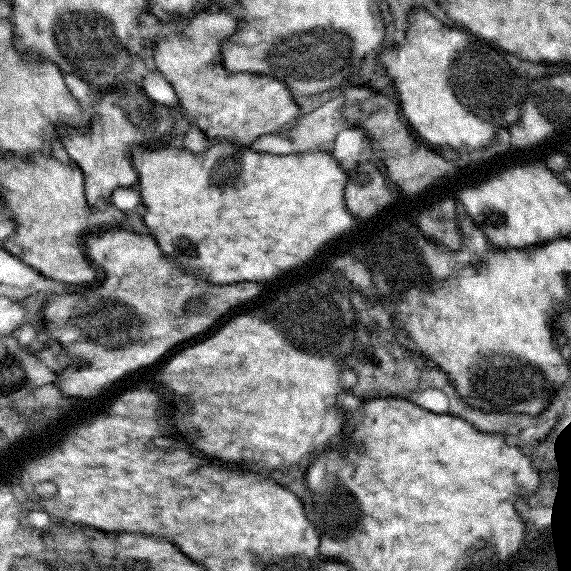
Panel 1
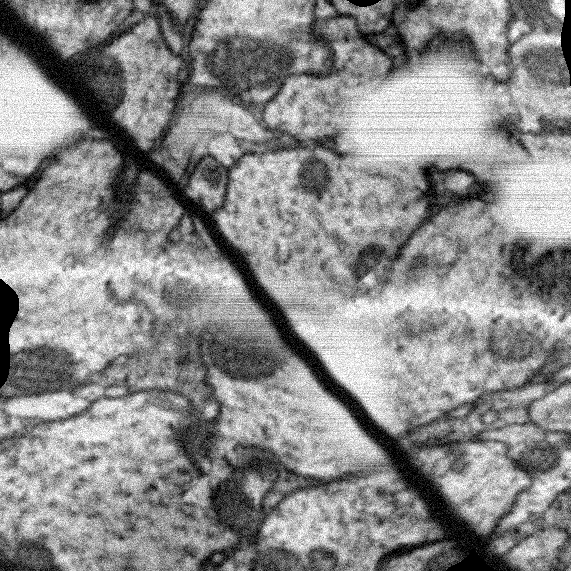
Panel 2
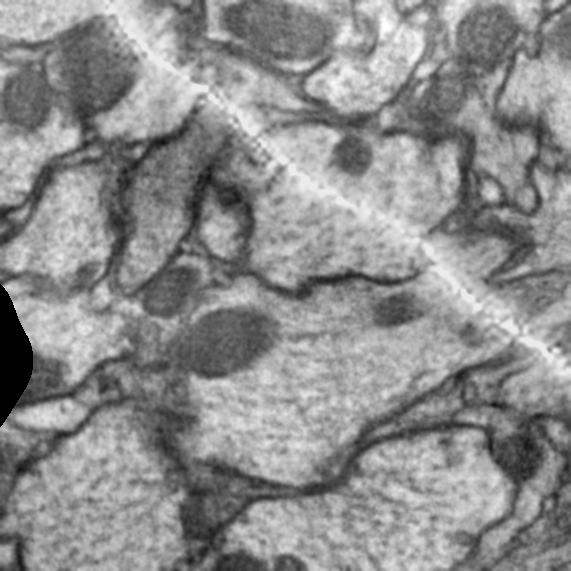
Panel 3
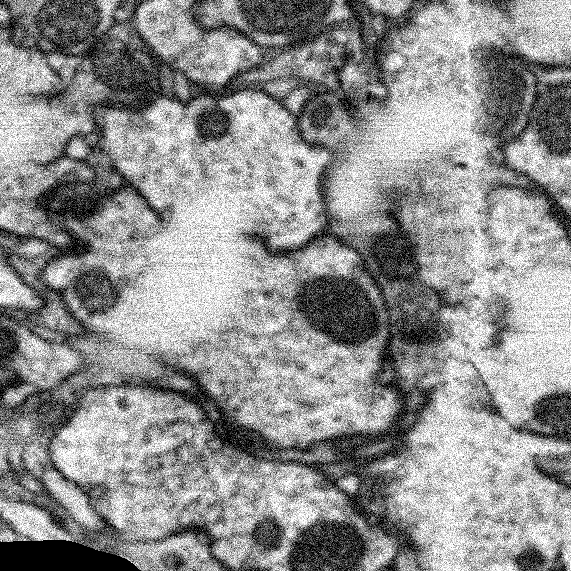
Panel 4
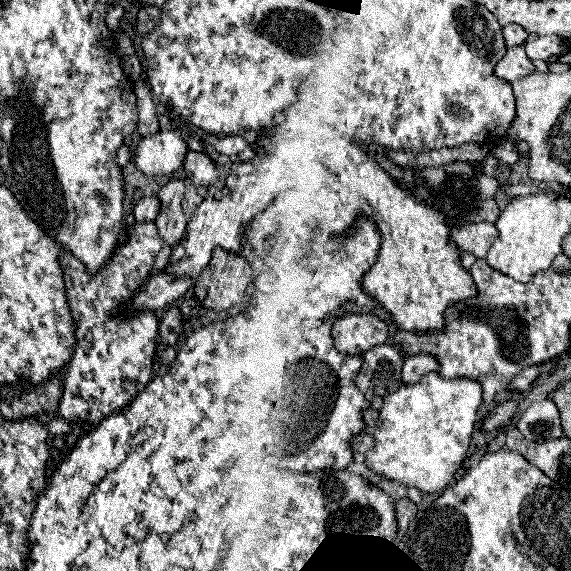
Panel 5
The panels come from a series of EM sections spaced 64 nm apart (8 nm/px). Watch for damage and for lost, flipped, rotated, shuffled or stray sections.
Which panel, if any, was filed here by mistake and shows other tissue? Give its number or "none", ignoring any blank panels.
5

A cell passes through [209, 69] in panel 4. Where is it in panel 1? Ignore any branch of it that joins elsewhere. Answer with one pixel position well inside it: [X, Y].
[241, 107]

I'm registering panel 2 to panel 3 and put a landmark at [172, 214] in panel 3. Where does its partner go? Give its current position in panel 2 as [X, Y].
[163, 201]

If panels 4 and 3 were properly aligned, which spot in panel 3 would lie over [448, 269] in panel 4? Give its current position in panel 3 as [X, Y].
[138, 263]

